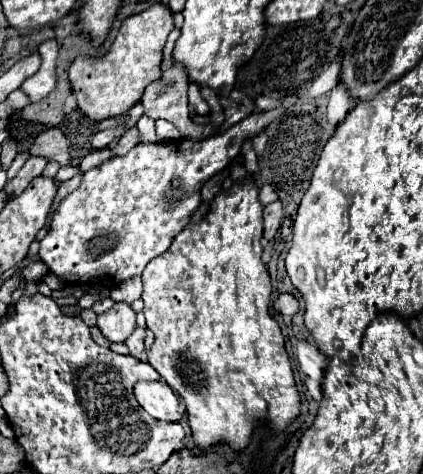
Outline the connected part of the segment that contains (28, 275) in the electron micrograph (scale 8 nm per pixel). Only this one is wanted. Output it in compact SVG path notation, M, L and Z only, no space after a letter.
M30 261L30 263L24 267L24 279L26 279L26 281L38 281L38 279L42 279L46 273L48 273L48 267L46 267L42 261Z

